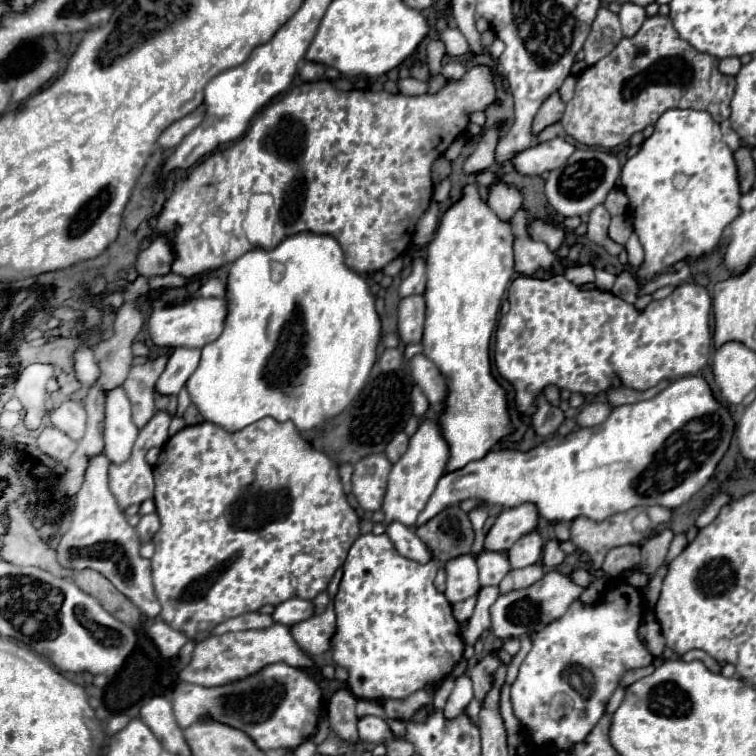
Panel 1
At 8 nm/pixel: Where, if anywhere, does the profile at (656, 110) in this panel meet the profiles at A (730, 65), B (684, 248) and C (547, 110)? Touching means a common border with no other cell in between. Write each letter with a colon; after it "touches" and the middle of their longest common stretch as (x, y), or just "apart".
A: touches (722, 73)
B: touches (689, 108)
C: touches (563, 112)

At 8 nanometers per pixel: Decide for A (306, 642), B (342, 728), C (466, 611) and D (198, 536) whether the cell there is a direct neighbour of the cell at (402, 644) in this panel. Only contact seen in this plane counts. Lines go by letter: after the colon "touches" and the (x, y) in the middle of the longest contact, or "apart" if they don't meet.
A: touches (334, 608)
B: touches (352, 693)
C: touches (452, 614)
D: touches (349, 550)

